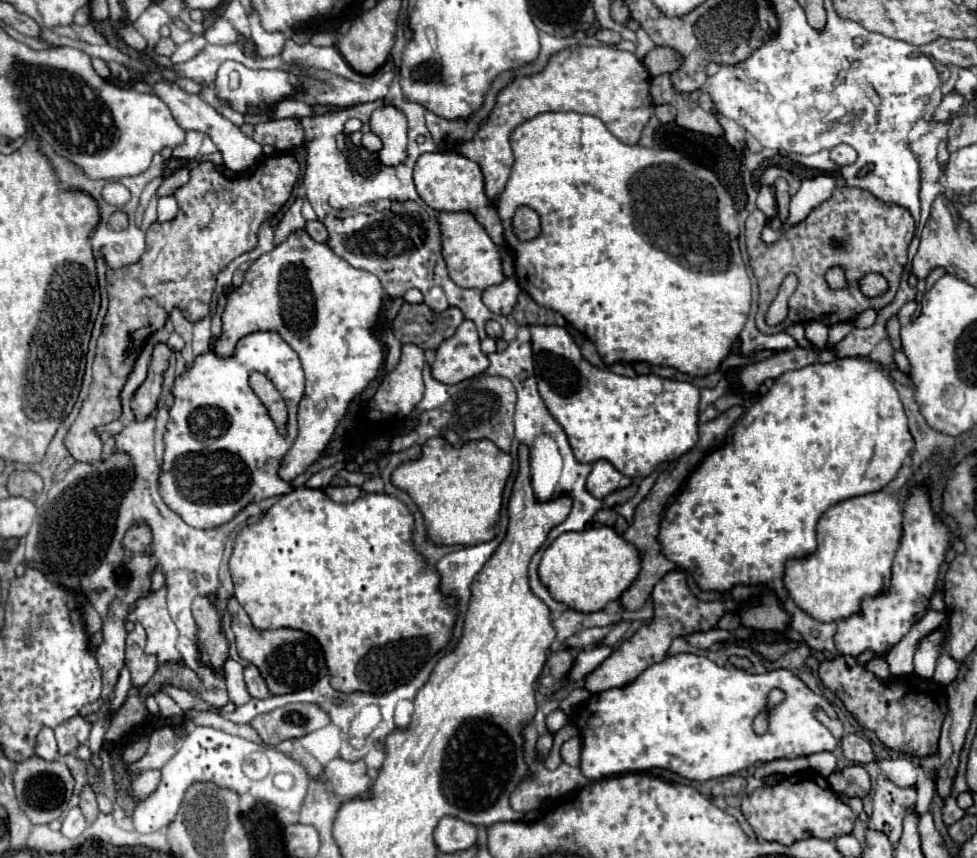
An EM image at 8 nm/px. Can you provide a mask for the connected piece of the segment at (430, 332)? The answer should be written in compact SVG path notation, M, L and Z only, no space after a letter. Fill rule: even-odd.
M404 303L400 313L394 319L394 333L402 343L416 343L422 349L432 349L436 351L438 345L452 337L456 327L464 321L462 311L458 311L458 307L448 307L442 313L434 313L428 305L420 303L420 305L410 305ZM404 323L418 323L422 329L416 335L404 335L402 333L402 325Z

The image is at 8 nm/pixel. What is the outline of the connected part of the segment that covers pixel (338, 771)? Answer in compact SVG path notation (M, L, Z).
M334 757L330 763L326 763L324 777L332 791L340 797L354 799L370 795L372 781L366 775L366 763L362 759L352 763L342 757Z

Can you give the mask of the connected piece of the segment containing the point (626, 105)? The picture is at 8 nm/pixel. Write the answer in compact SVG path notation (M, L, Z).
M568 47L556 55L550 57L550 63L546 65L546 69L538 75L532 77L516 77L514 83L510 83L506 89L500 91L496 107L492 109L490 117L486 119L486 123L480 125L478 135L472 141L460 143L456 147L452 147L450 151L456 151L472 161L476 161L484 173L484 181L486 181L486 195L490 197L490 201L494 203L496 195L504 189L508 177L510 177L510 169L514 163L512 157L512 149L510 149L510 133L514 131L516 125L520 125L522 121L538 115L538 113L546 113L546 111L576 111L576 113L586 113L586 115L594 115L598 119L602 119L602 123L622 141L628 145L634 145L640 141L640 133L644 129L644 125L648 123L648 119L654 115L654 105L650 99L650 83L648 83L650 75L644 67L644 63L628 51L620 51L618 47Z

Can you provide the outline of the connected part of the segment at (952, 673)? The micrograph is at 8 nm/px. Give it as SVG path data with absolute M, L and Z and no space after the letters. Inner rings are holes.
M944 653L944 655L938 659L938 667L936 667L933 679L942 685L948 685L948 683L952 683L952 681L956 679L958 667L960 667L960 665L958 665L950 655Z

